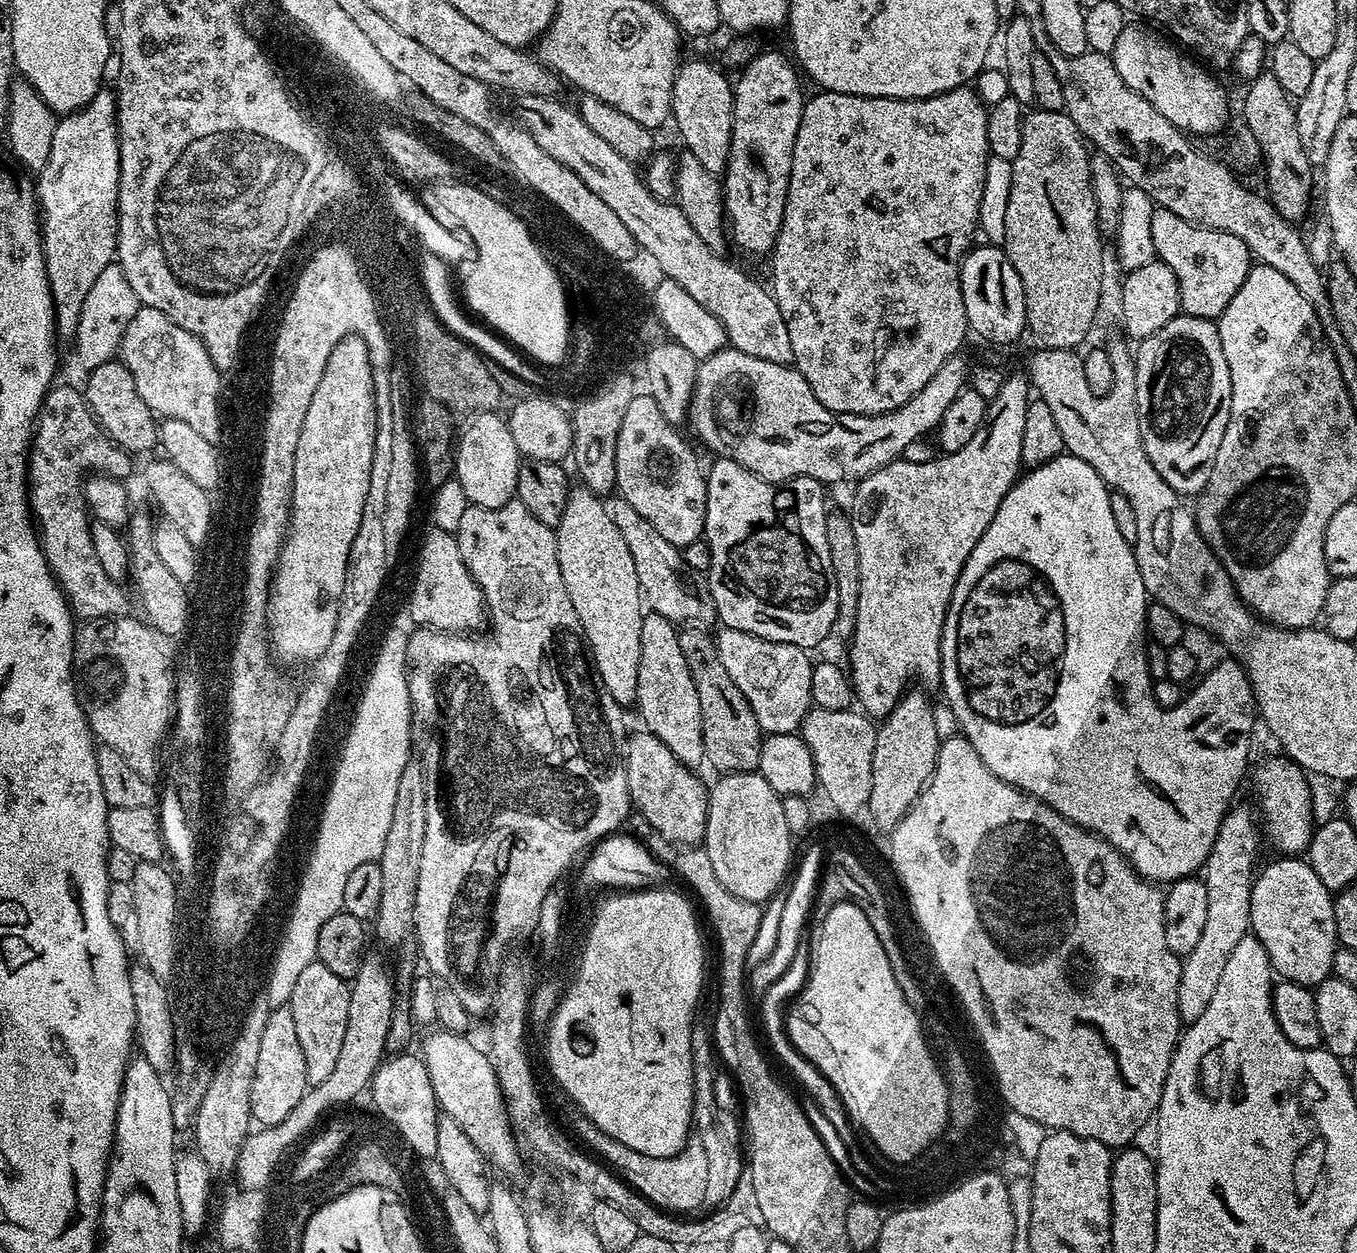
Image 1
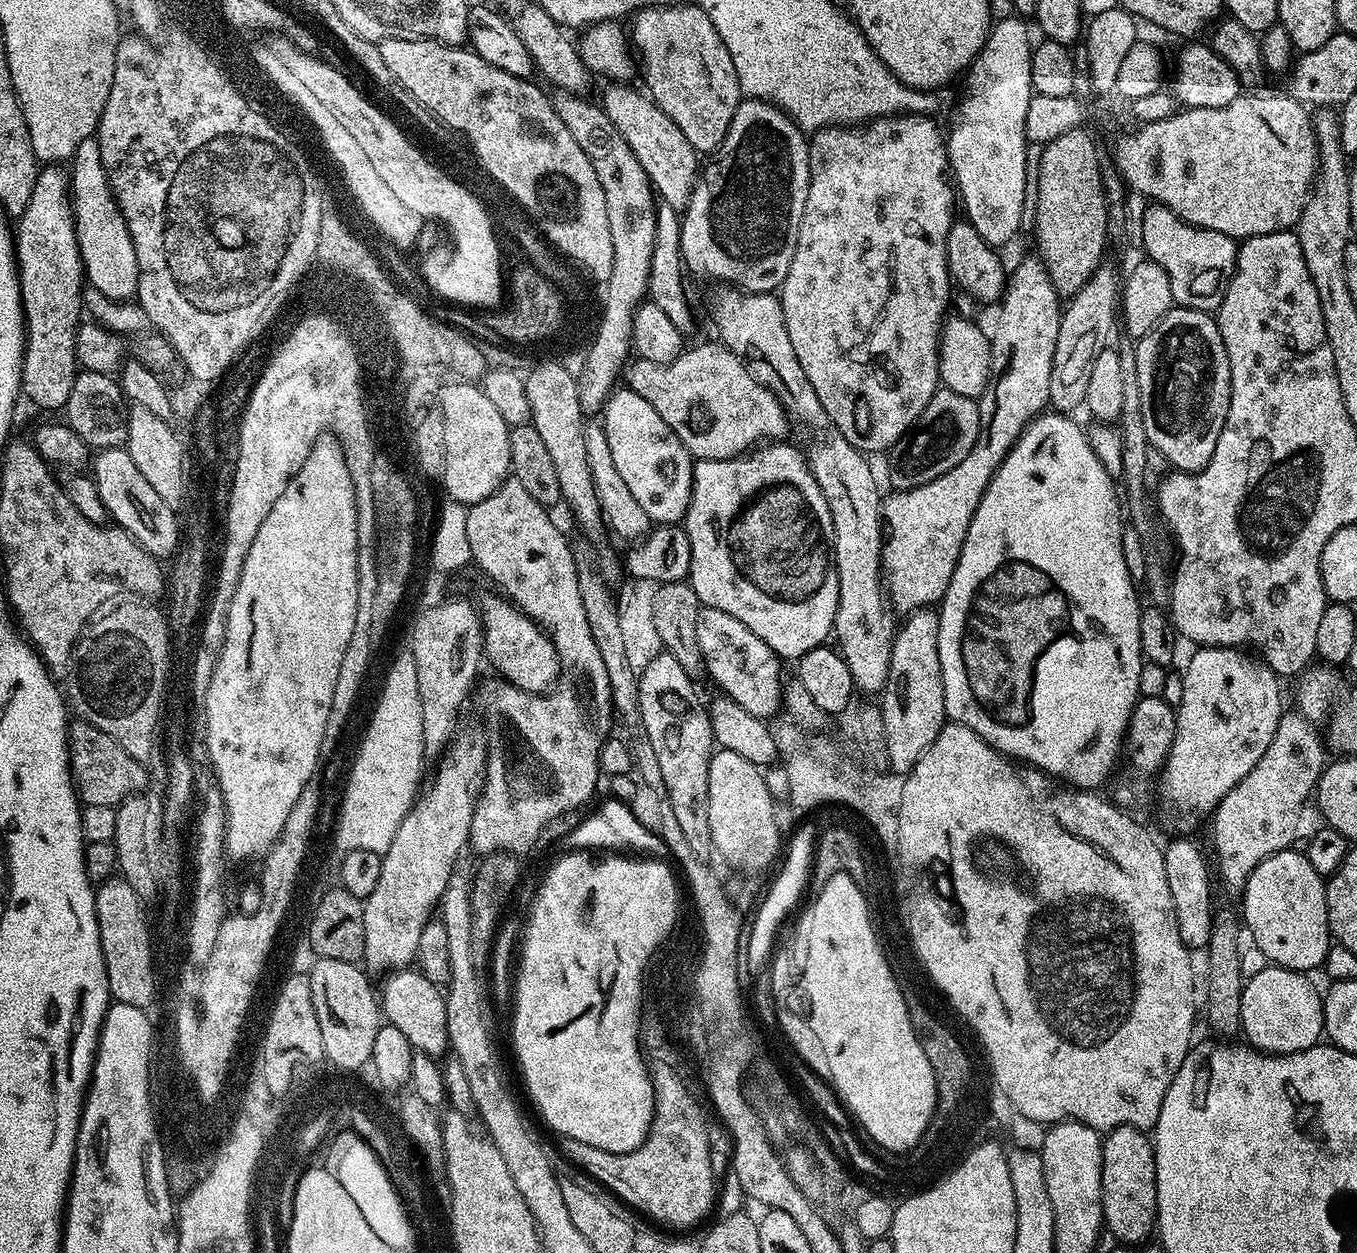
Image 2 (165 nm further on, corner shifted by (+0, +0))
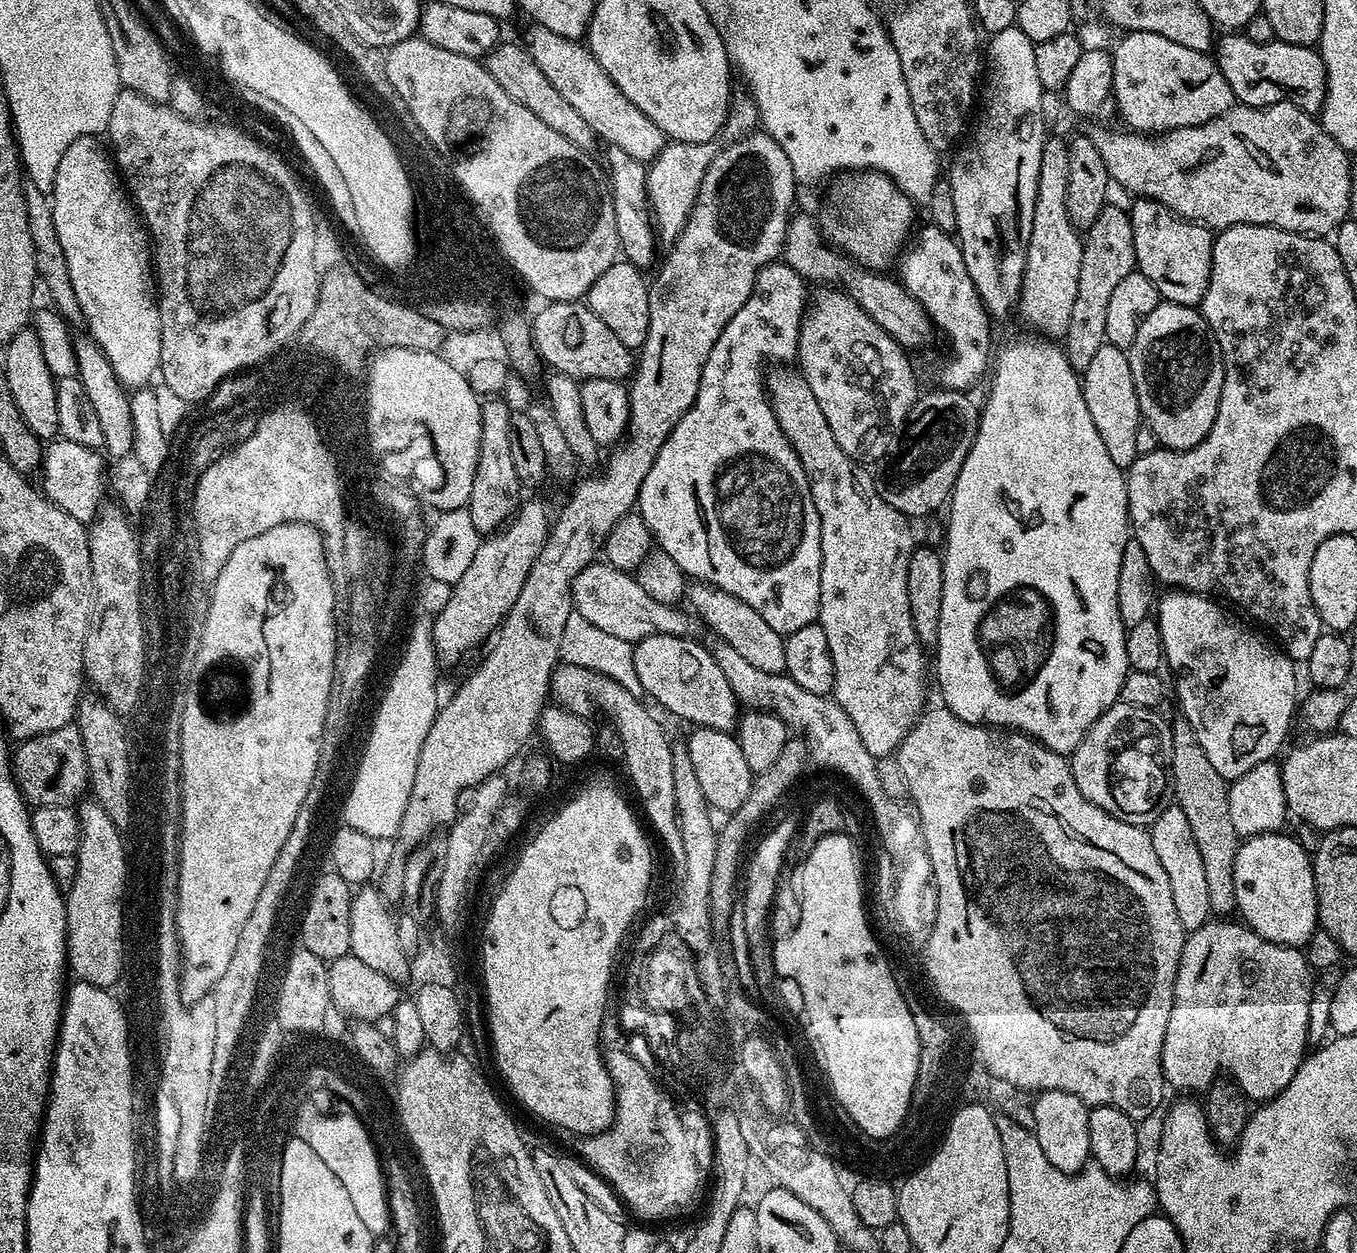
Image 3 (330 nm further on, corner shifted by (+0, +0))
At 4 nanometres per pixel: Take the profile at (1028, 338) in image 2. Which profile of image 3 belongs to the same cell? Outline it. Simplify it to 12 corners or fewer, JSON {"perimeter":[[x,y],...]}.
{"perimeter":[[1049,135],[1018,312],[1070,326],[1084,242],[1066,210],[1070,150]]}

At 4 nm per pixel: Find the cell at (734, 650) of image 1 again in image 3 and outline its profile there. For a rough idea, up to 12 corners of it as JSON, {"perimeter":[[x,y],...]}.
{"perimeter":[[594,562],[572,583],[591,625],[631,642],[692,638],[691,611],[654,602],[633,573]]}

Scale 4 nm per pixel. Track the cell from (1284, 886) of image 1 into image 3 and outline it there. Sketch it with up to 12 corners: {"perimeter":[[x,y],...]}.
{"perimeter":[[1295,835],[1234,858],[1243,923],[1300,948],[1318,930],[1312,858]]}

